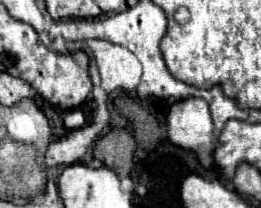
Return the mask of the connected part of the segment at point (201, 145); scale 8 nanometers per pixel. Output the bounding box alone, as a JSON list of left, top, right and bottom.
[168,97,212,155]

